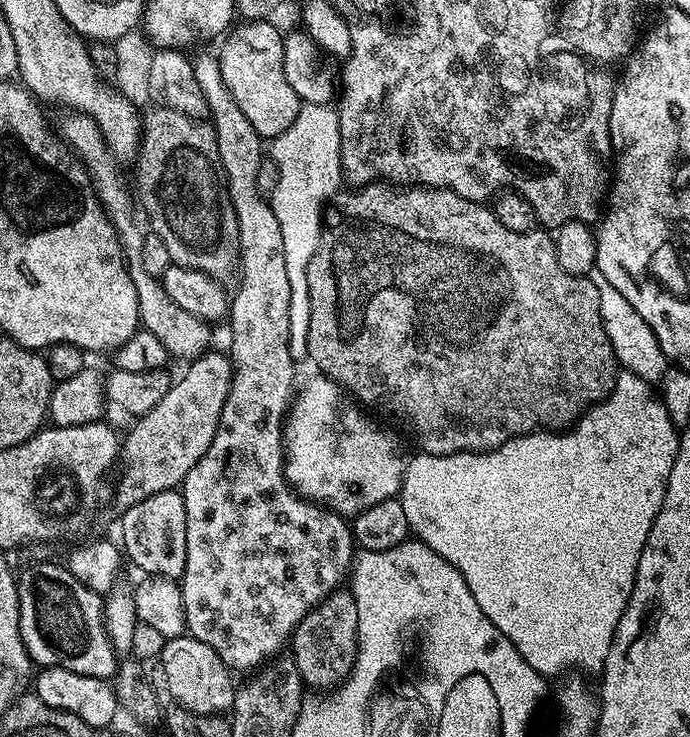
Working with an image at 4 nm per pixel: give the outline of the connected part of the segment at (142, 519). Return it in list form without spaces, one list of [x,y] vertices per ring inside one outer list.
[[[179,491],[159,492],[150,494],[150,498],[142,498],[134,506],[124,508],[124,517],[120,520],[120,536],[124,539],[122,552],[136,568],[141,568],[141,573],[150,576],[183,577],[186,566],[186,506],[183,495]]]

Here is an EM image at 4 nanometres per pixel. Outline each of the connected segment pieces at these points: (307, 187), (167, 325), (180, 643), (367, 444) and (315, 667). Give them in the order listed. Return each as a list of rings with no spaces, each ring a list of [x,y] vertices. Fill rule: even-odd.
[[[301,103],[294,122],[282,134],[271,137],[270,159],[276,164],[278,174],[270,203],[282,226],[286,275],[290,282],[290,358],[300,366],[308,360],[310,294],[306,274],[310,258],[314,258],[322,239],[320,211],[342,188],[339,111],[332,104]]]
[[[75,110],[68,112],[69,116],[60,124],[60,132],[63,143],[78,157],[79,163],[84,166],[90,183],[96,189],[105,212],[108,213],[109,220],[116,228],[116,237],[120,240],[120,247],[124,253],[125,261],[128,265],[130,282],[134,282],[134,291],[138,293],[138,314],[143,331],[154,334],[158,342],[166,346],[169,355],[176,359],[176,356],[183,362],[191,362],[198,356],[209,351],[212,340],[212,332],[207,323],[194,314],[189,314],[187,310],[182,310],[170,294],[166,294],[163,283],[157,277],[146,270],[142,264],[142,242],[146,235],[146,220],[138,211],[137,201],[134,199],[133,189],[124,181],[124,176],[120,173],[117,157],[113,156],[108,143],[104,140],[94,122],[94,118],[84,115],[83,112]],[[80,155],[80,156],[79,156]],[[137,212],[137,213],[136,213]]]
[[[191,634],[165,641],[159,659],[164,672],[164,682],[169,694],[183,711],[196,716],[213,716],[229,713],[236,696],[236,682],[216,651]]]
[[[327,378],[319,379],[310,381],[304,393],[295,397],[286,418],[284,473],[288,483],[302,496],[321,502],[345,518],[355,518],[362,510],[370,510],[370,506],[378,506],[378,502],[391,500],[399,493],[404,485],[406,456],[400,453],[390,433],[383,432],[363,416],[365,413],[349,399],[345,389]]]
[[[337,590],[326,597],[317,608],[312,608],[302,620],[290,641],[290,659],[296,664],[298,674],[304,679],[305,685],[312,688],[330,688],[336,690],[356,666],[356,651],[358,650],[358,606],[351,591]]]

